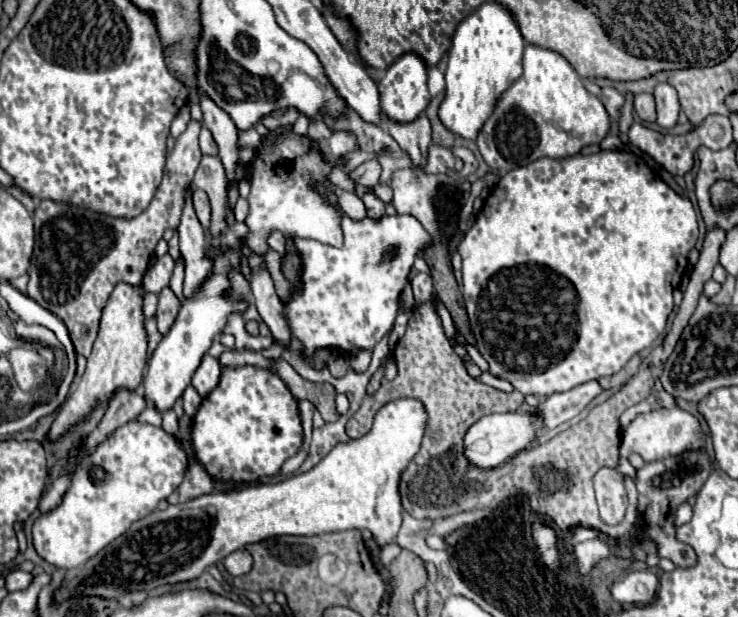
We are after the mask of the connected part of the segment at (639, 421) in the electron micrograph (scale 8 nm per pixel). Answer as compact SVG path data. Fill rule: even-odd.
M658 408L648 414L638 414L636 418L621 432L620 455L628 458L637 453L646 460L664 460L670 456L680 456L688 450L704 450L706 434L700 428L698 416L682 410L682 408Z

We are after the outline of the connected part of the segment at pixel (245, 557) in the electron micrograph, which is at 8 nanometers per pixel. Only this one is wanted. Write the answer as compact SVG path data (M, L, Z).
M236 550L228 558L224 558L224 568L232 576L242 576L252 568L252 556L246 550Z

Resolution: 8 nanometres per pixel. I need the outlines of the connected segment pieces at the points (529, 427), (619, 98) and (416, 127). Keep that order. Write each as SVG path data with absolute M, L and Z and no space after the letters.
M508 412L508 414L482 416L464 434L464 458L472 466L478 466L482 470L498 468L506 464L514 454L524 450L540 430L542 430L542 422L532 412Z
M602 88L600 100L602 100L604 108L608 110L610 118L612 120L620 120L620 108L624 104L624 96L618 90L614 90L614 88Z
M420 114L410 124L398 124L398 122L388 120L388 124L384 124L384 128L398 142L398 146L410 156L414 168L426 166L428 148L430 148L430 122L424 114Z

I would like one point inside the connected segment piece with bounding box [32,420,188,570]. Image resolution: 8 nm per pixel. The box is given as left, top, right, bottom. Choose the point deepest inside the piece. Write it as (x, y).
(139, 465)

